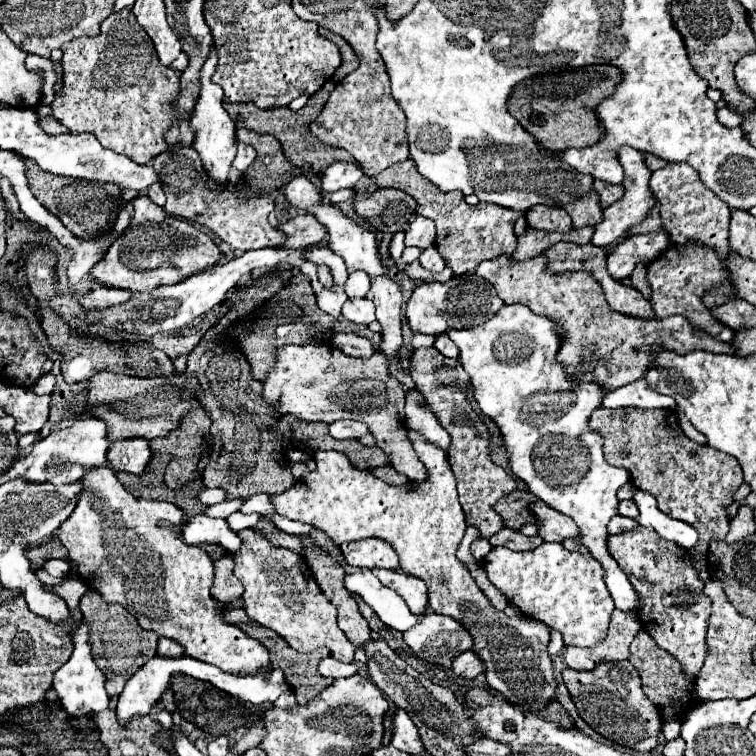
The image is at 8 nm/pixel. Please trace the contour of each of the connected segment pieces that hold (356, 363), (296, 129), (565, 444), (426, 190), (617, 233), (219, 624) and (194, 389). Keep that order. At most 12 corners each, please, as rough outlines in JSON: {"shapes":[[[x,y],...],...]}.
{"shapes":[[[285,345],[261,399],[281,415],[369,427],[393,469],[425,481],[405,393],[381,353]],[[327,81],[299,111],[225,103],[235,125],[275,135],[289,163],[315,173],[347,151],[319,145],[309,125],[335,81]],[[529,309],[447,329],[479,411],[529,493],[571,515],[615,607],[639,597],[607,549],[617,489],[589,417],[601,385],[555,361]],[[411,159],[377,187],[405,191],[437,223],[435,245],[455,277],[517,247],[517,211],[467,205],[443,193]],[[629,145],[617,151],[625,169],[621,201],[603,209],[591,243],[617,243],[655,205],[651,171]],[[89,469],[57,529],[79,579],[227,673],[269,651],[209,593],[173,503]],[[89,379],[81,415],[109,439],[153,439],[177,429],[199,381]]]}

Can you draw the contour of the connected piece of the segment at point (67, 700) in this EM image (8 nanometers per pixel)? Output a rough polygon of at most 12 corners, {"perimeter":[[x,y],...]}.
{"perimeter":[[85,623],[71,629],[73,655],[53,677],[73,717],[109,705]]}

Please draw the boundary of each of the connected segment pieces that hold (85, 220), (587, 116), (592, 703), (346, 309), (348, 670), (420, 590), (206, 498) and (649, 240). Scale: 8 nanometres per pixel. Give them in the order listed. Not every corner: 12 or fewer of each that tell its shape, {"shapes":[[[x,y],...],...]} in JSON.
{"shapes":[[[25,161],[35,199],[79,239],[113,229],[119,185]],[[621,71],[539,73],[507,109],[537,145],[561,153],[603,137],[593,107]],[[629,661],[565,669],[579,717],[643,753],[661,717]],[[347,299],[343,317],[357,325],[375,321],[371,299]],[[327,657],[319,663],[319,673],[333,679],[359,673],[355,663]],[[375,569],[413,615],[427,613],[427,587],[417,577]],[[203,489],[197,499],[203,505],[225,501],[221,489]],[[665,231],[625,237],[611,249],[607,271],[631,277],[651,265],[671,239]]]}

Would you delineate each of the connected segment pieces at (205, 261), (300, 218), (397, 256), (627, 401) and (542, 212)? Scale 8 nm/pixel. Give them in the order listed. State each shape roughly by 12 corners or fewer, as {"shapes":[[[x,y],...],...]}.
{"shapes":[[[137,195],[91,269],[131,293],[225,263],[199,225]],[[305,213],[283,223],[283,249],[307,249],[327,235]],[[395,233],[389,243],[389,255],[395,261],[397,269],[405,273],[407,263],[401,259],[403,233]],[[633,381],[603,399],[603,407],[673,409],[675,401]],[[535,205],[527,211],[533,229],[573,229],[571,217],[561,209]]]}

